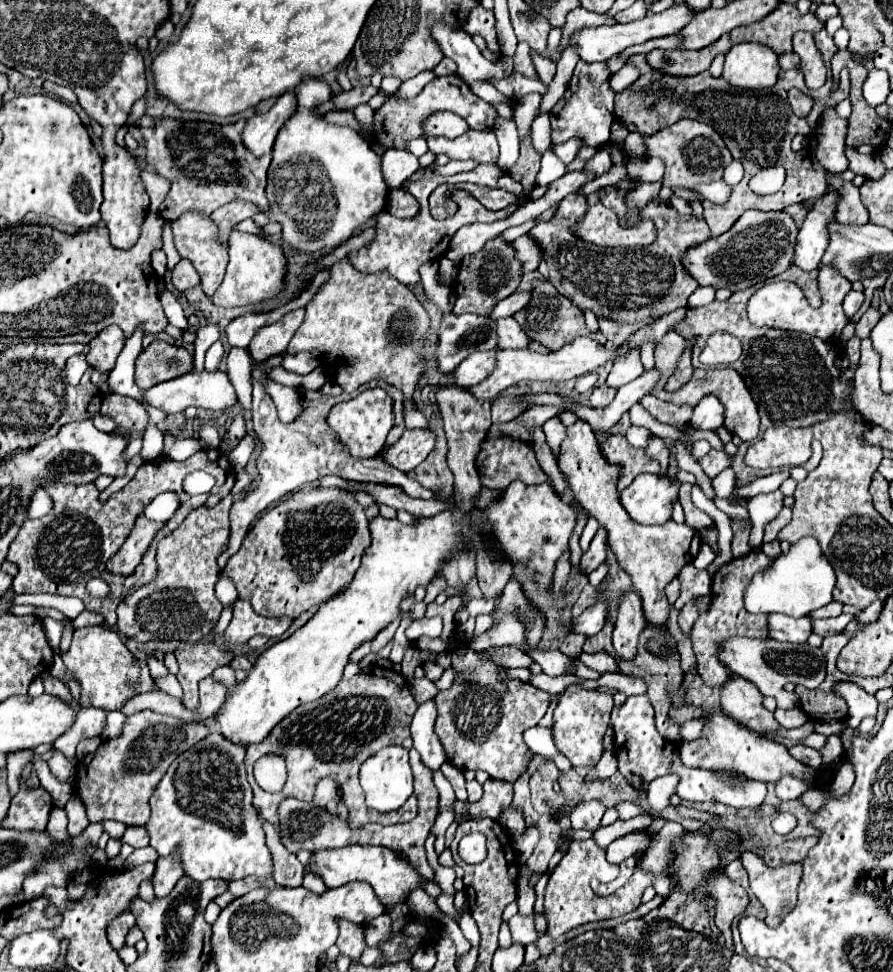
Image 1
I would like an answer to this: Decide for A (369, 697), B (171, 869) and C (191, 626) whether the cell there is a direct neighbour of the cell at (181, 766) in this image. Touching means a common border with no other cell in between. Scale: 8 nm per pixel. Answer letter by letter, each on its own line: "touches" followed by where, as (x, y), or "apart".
A: touches (248, 781)
B: touches (179, 859)
C: apart

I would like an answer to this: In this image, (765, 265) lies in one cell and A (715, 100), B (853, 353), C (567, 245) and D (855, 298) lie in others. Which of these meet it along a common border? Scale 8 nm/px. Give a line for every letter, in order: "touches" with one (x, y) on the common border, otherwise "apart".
A: touches (741, 216)
B: apart
C: touches (683, 264)
D: apart

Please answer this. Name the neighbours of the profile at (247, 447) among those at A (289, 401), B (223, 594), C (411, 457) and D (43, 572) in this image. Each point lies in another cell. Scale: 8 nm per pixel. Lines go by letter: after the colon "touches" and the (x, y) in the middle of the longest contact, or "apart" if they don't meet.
A: apart
B: apart
C: apart
D: touches (231, 464)

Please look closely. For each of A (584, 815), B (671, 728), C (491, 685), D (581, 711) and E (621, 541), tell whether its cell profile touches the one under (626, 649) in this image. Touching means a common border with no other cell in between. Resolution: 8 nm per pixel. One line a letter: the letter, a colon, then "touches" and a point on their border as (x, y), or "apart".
A: apart
B: touches (635, 652)
C: apart
D: apart
E: touches (642, 607)

